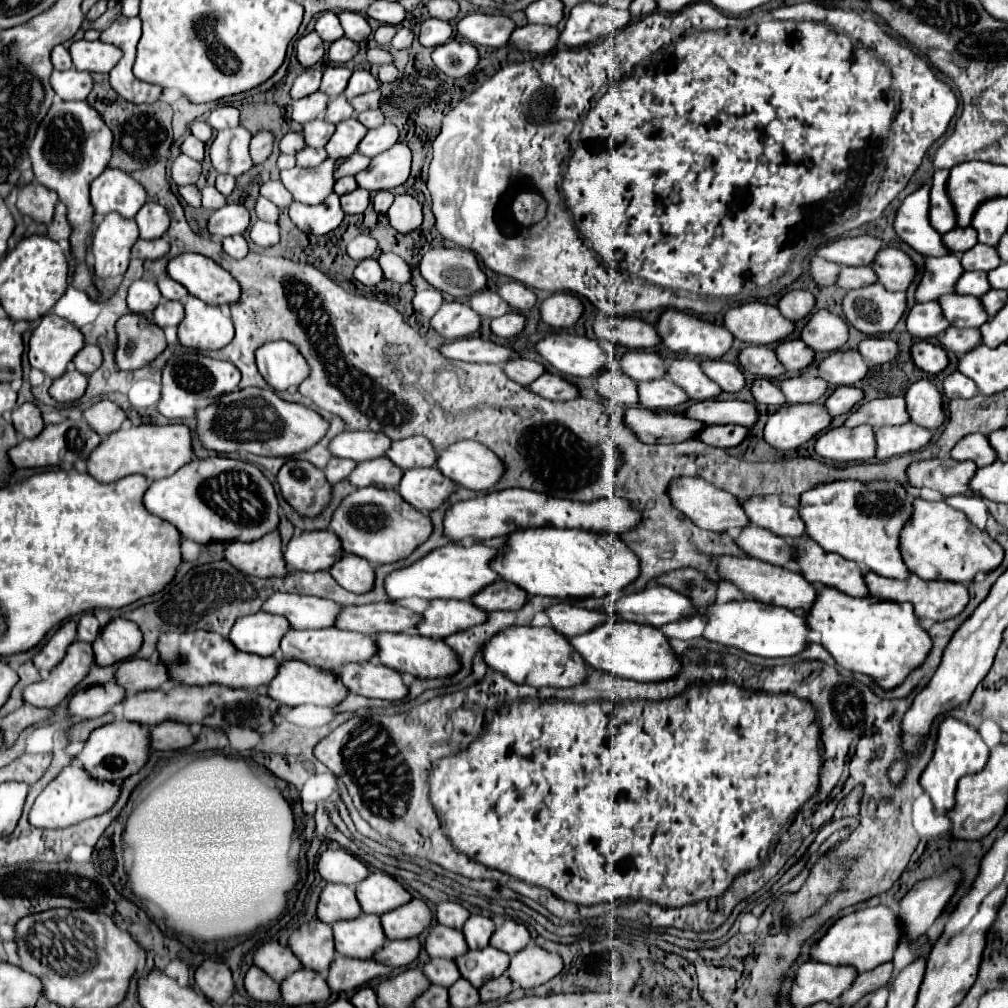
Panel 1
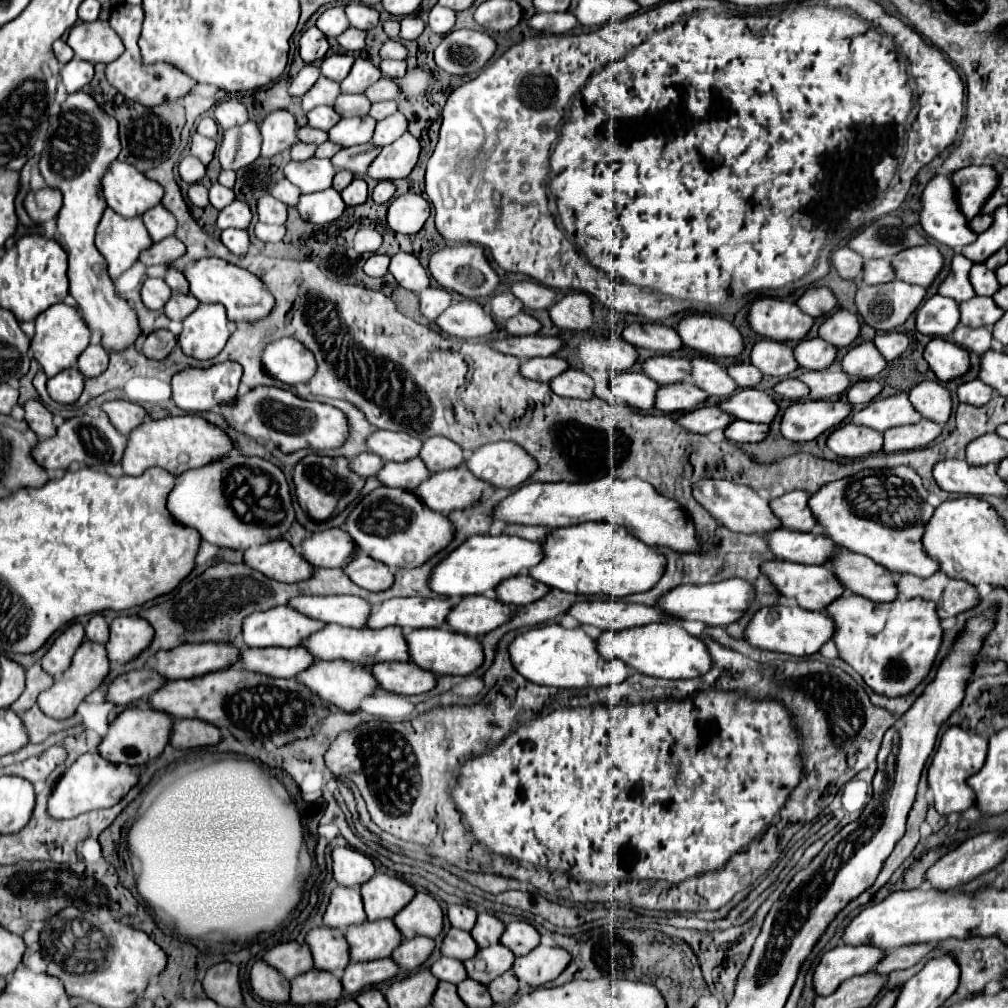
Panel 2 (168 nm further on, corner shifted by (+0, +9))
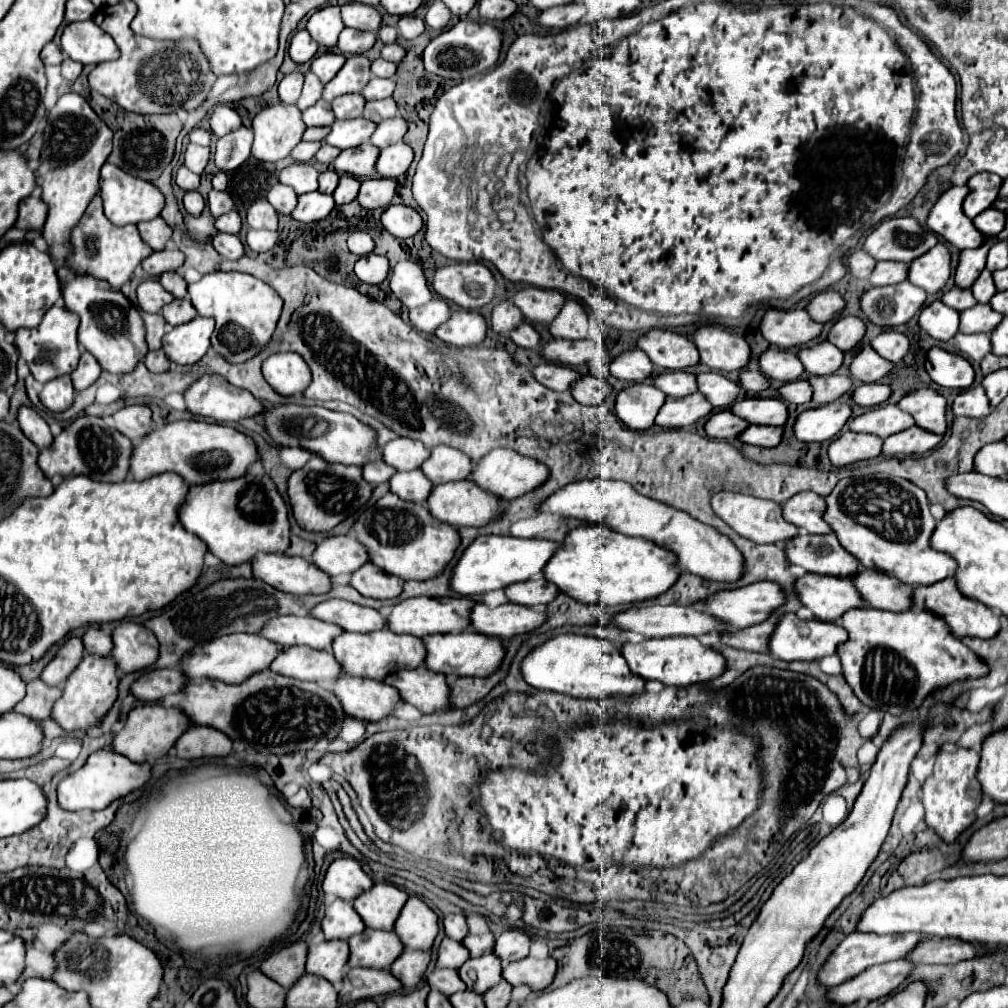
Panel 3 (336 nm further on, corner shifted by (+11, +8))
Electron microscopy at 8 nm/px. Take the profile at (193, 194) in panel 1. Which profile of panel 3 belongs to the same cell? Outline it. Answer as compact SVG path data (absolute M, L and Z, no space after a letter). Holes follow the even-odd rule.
M193 190L193 192L187 192L187 194L185 194L183 206L185 206L185 210L187 210L189 214L199 216L199 214L203 212L203 208L205 208L205 200L203 200L203 196L201 196L199 192Z

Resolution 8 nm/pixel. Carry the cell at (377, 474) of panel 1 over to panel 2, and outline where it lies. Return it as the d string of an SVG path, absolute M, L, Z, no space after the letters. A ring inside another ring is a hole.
M414 457L402 463L386 461L384 467L376 473L376 479L386 487L402 487L406 491L412 491L414 487L418 487L418 483L422 483L426 475L430 475L430 471L422 463L422 459Z

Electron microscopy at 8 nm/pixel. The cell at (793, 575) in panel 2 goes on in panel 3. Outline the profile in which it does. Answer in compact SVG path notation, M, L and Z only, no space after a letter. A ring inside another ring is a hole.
M805 574L795 584L801 602L815 614L817 620L837 622L851 608L865 608L861 594L851 578Z

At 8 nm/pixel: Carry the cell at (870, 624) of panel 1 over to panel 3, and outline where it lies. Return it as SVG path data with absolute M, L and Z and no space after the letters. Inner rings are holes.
M875 608L851 610L843 614L841 626L849 632L847 644L839 650L847 684L865 706L893 716L917 710L927 696L955 682L989 674L989 666L927 610L911 608L899 614Z

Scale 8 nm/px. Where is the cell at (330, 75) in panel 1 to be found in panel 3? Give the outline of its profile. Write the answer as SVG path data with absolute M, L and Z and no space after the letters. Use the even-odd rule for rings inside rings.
M325 52L321 56L317 56L311 64L311 72L315 72L319 76L319 80L323 84L327 84L329 80L335 78L335 74L341 70L341 66L345 64L345 56L343 54L333 54L333 52Z

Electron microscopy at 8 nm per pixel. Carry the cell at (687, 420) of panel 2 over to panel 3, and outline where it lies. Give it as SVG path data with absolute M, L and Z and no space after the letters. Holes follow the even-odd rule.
M723 410L723 412L715 412L711 414L711 418L705 424L705 432L711 438L719 438L719 440L727 440L727 438L739 438L745 430L749 428L749 422L735 416L731 410Z

